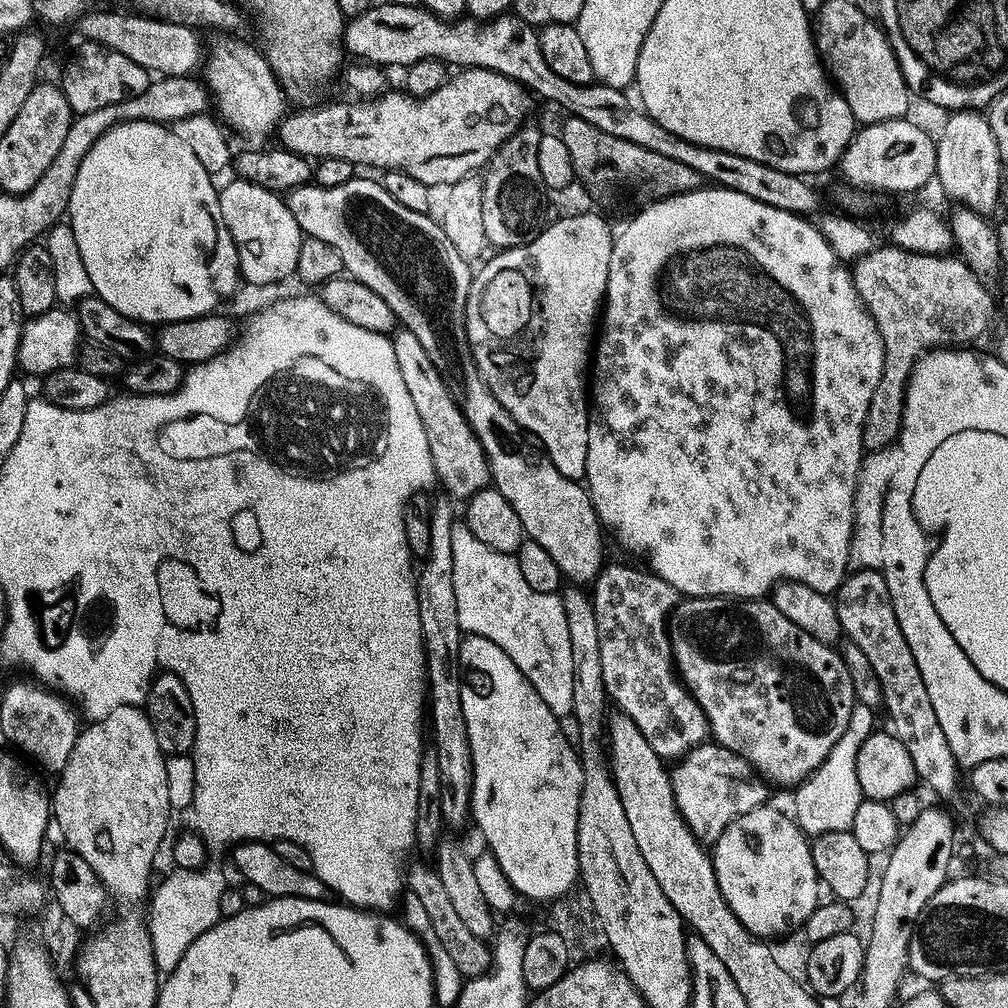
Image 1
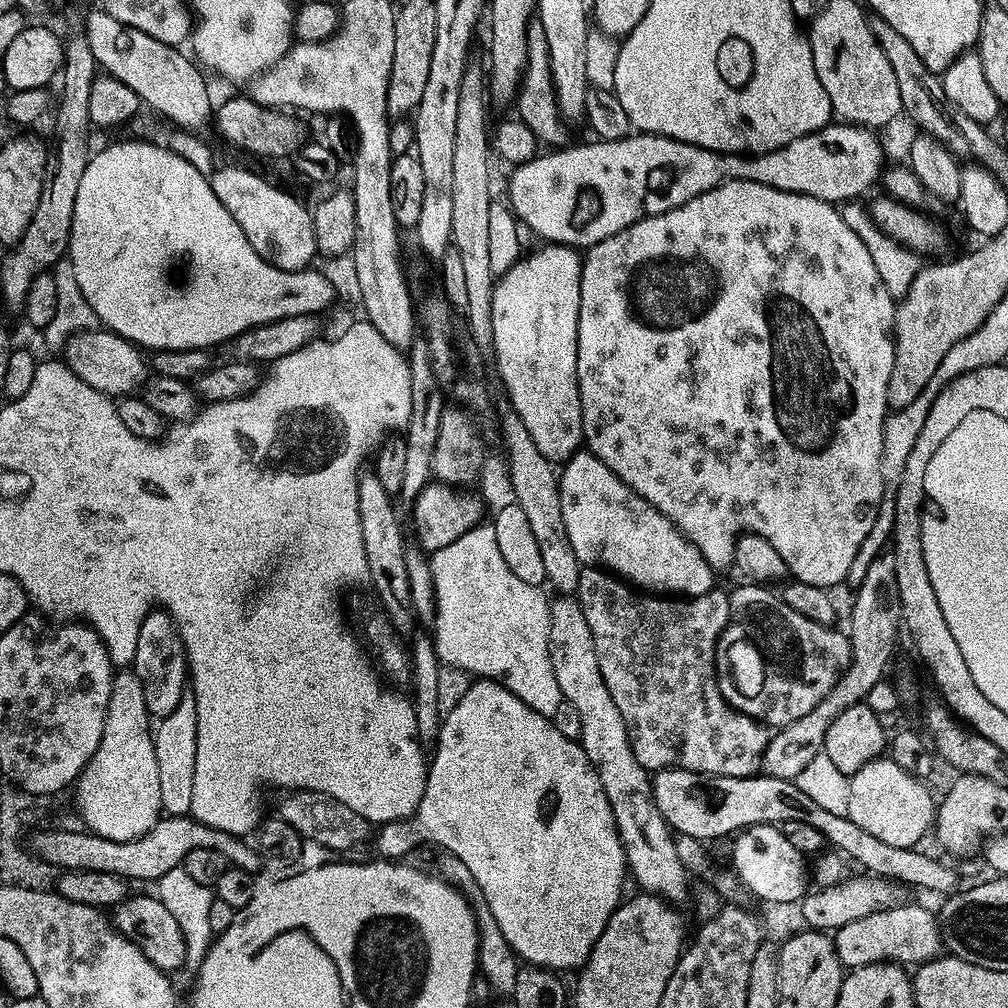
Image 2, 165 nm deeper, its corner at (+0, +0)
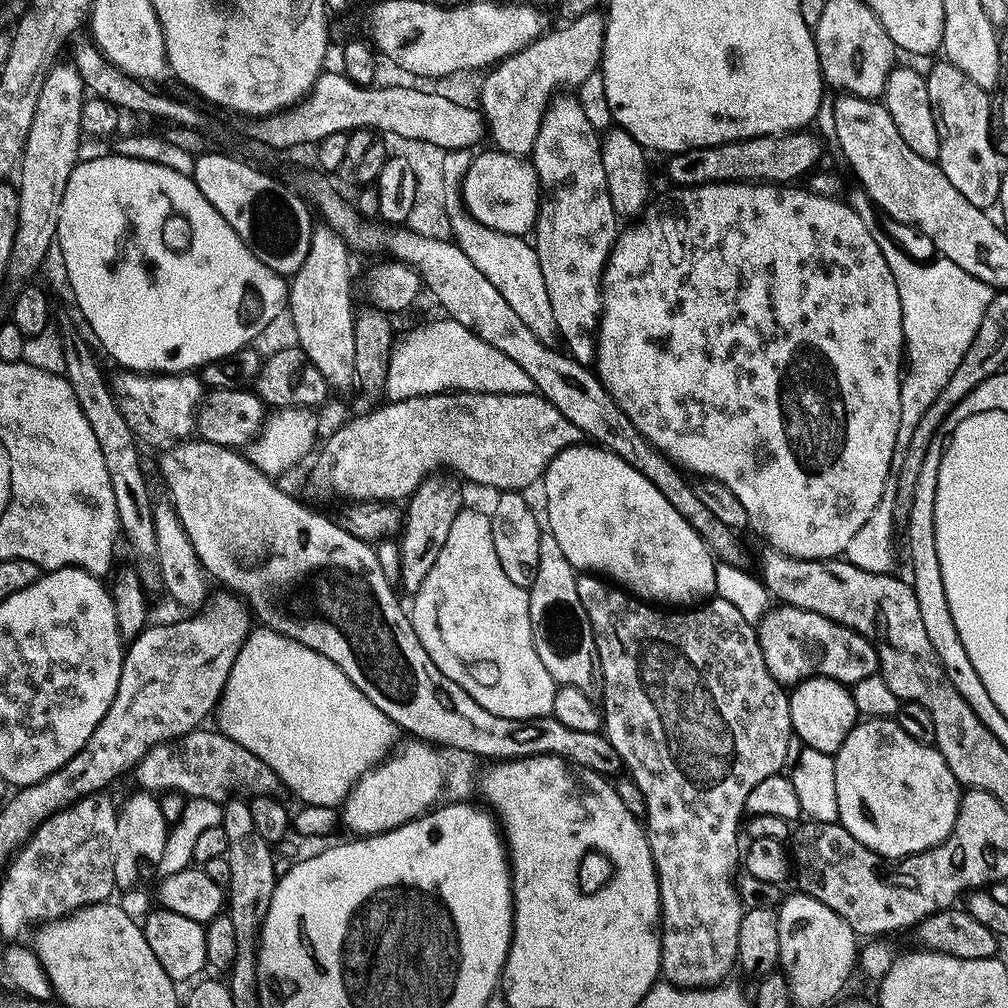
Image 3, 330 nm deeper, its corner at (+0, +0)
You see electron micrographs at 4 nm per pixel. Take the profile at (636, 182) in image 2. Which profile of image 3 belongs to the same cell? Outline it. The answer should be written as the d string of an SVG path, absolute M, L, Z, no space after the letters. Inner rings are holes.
M490 148L490 151L477 153L473 157L463 178L462 201L465 210L478 223L523 237L535 227L540 203L540 183L527 159Z

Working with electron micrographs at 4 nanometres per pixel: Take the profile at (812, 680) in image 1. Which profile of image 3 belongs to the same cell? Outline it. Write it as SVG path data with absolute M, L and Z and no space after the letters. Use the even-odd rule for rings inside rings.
M776 606L765 612L758 635L770 674L785 686L798 685L809 676L829 676L851 686L877 675L880 666L874 646L862 634L801 608Z

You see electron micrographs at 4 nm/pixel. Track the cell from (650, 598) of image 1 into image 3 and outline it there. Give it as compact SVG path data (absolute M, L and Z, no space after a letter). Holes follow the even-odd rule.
M595 574L577 575L576 581L578 598L582 598L582 610L586 610L586 618L590 618L596 659L600 666L600 681L604 683L602 732L608 737L610 746L618 750L621 765L636 783L636 791L644 795L642 812L645 817L648 815L646 831L650 842L650 854L654 858L656 877L660 883L660 971L667 983L676 984L679 988L710 988L727 981L728 971L737 963L738 926L742 926L746 909L733 883L734 873L738 868L736 827L739 824L741 827L742 817L745 815L744 803L750 790L754 790L754 786L758 786L758 782L766 778L781 775L783 768L780 767L784 763L785 765L789 763L788 747L794 744L794 733L790 722L788 692L785 685L779 684L772 677L766 666L760 638L753 621L742 618L741 612L735 606L730 606L730 602L712 598L687 610L665 610L625 592L623 588Z

